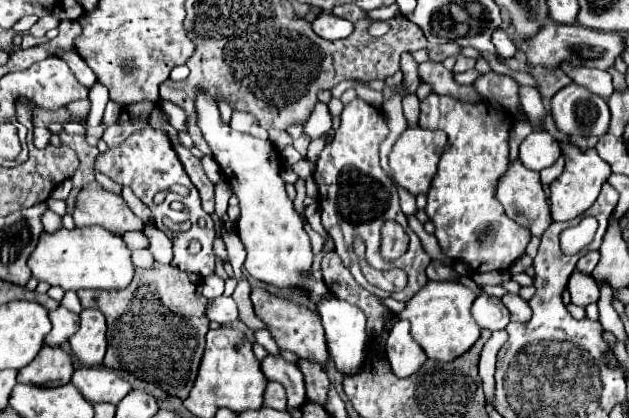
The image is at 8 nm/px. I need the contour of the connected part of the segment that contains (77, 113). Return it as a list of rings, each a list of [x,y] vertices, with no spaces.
[[[89,99],[71,102],[67,105],[67,109],[71,112],[71,116],[75,116],[75,118],[84,117],[89,112]]]

